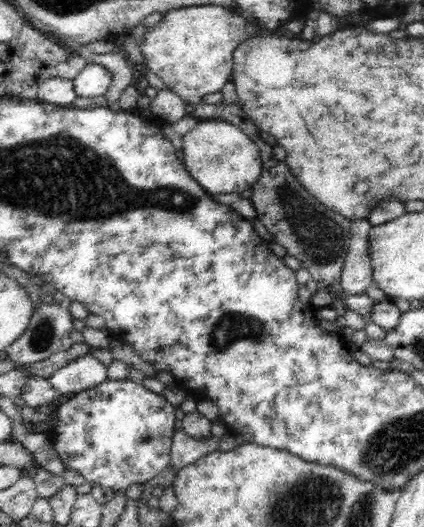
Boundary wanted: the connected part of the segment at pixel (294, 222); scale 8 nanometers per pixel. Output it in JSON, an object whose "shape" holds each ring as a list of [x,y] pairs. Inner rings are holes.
{"shape":[[[273,151],[271,155],[262,155],[262,161],[262,175],[251,187],[250,198],[257,219],[288,255],[296,257],[301,267],[308,269],[311,279],[326,287],[340,284],[351,240],[351,221],[322,205],[292,175],[285,160],[276,159]]]}

